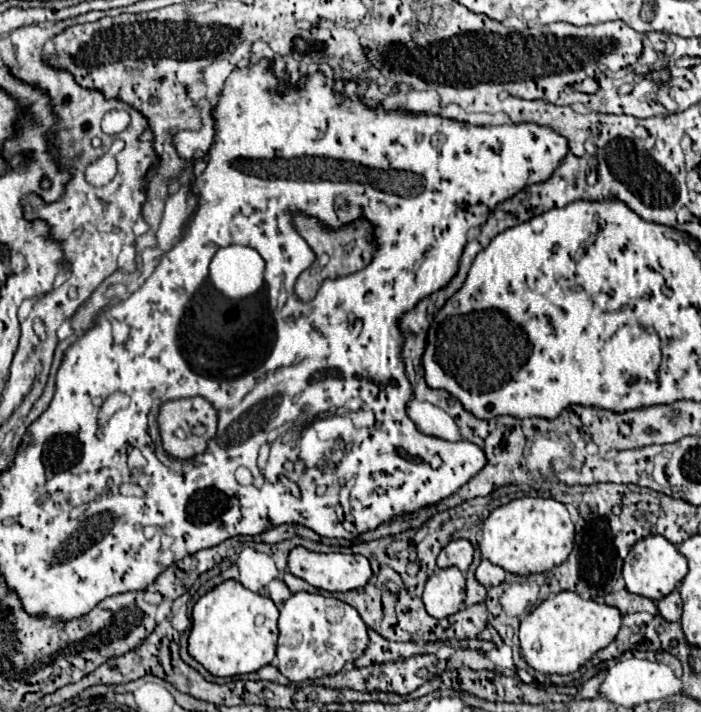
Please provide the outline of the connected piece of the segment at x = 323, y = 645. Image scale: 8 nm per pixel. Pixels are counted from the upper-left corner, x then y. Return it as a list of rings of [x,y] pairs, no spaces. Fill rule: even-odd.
[[[296,592],[280,606],[278,620],[278,668],[290,682],[314,680],[340,672],[368,646],[368,626],[360,614],[334,596]]]

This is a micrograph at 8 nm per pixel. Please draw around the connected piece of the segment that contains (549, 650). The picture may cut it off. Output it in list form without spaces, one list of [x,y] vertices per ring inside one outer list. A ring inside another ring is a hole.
[[[558,592],[556,596],[548,596],[548,600],[544,600],[532,614],[528,614],[522,622],[520,622],[520,652],[522,658],[536,670],[542,674],[570,674],[576,672],[586,660],[592,658],[594,652],[598,652],[600,648],[608,646],[618,630],[620,630],[620,620],[622,614],[616,612],[616,608],[608,608],[608,604],[598,604],[594,600],[584,600],[580,598],[576,592]]]

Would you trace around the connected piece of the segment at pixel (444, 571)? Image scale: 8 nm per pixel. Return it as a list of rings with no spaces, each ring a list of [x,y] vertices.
[[[440,568],[426,582],[422,600],[434,618],[446,618],[460,610],[466,596],[466,578],[458,568]]]

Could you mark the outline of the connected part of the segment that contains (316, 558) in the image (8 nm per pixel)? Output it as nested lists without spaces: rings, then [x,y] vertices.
[[[296,546],[290,552],[288,570],[294,576],[312,584],[314,588],[320,588],[320,590],[326,590],[326,592],[346,592],[346,590],[362,588],[372,576],[372,568],[362,554],[338,554],[338,552],[324,554],[324,552],[310,552],[304,546]]]

